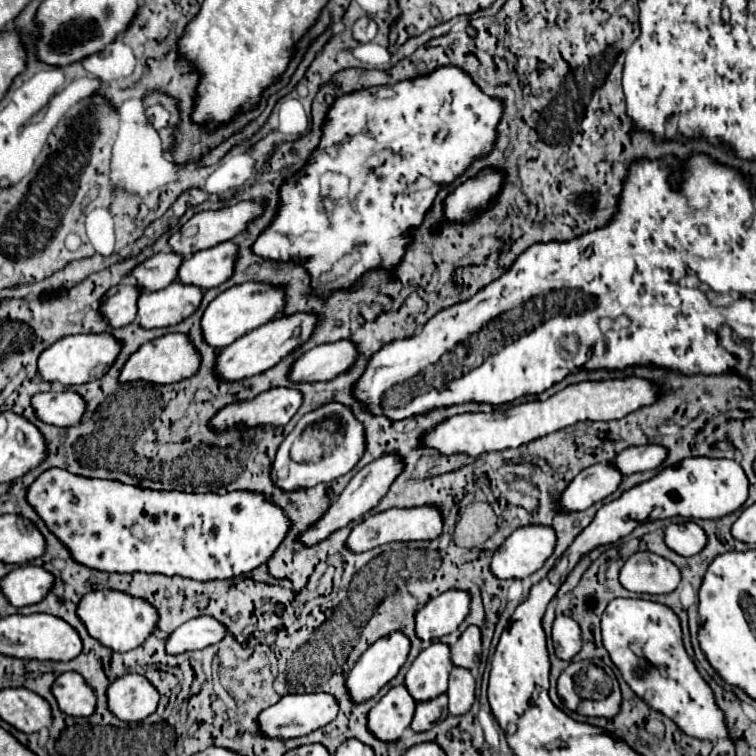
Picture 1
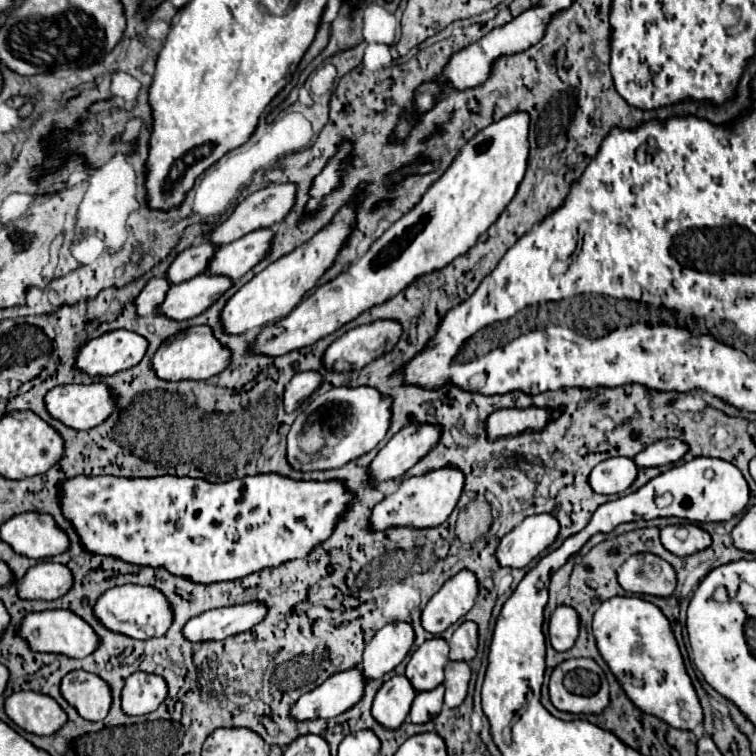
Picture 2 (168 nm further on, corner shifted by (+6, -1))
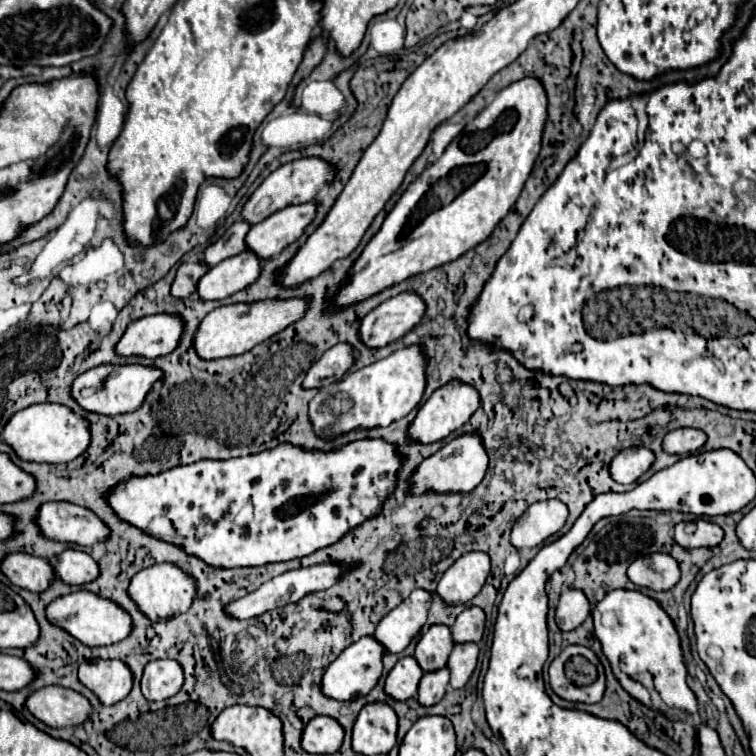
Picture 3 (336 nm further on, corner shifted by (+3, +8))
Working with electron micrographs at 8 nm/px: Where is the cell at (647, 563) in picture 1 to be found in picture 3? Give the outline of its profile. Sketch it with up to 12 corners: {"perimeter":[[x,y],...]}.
{"perimeter":[[668,553],[632,561],[628,579],[668,591],[678,583],[678,561]]}

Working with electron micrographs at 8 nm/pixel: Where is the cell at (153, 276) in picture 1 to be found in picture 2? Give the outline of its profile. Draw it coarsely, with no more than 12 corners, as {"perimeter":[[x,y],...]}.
{"perimeter":[[215,244],[191,246],[173,260],[169,282],[179,284],[209,268]]}

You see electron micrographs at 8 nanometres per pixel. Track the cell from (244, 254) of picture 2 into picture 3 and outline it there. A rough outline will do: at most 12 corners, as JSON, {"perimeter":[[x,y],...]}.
{"perimeter":[[290,205],[250,227],[246,251],[262,261],[296,241],[316,213]]}

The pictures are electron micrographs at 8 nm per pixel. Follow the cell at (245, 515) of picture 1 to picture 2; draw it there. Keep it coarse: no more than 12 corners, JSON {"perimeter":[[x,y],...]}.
{"perimeter":[[273,472],[71,478],[89,552],[199,584],[305,558],[355,498]]}

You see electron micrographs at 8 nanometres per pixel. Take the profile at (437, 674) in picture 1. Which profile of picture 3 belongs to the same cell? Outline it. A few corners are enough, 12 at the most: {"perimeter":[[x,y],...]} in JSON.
{"perimeter":[[430,625],[416,645],[416,661],[432,673],[446,667],[454,647],[446,625]]}

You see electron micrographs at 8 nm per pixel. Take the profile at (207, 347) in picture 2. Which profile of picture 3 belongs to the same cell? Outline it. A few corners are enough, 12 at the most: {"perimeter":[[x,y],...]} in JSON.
{"perimeter":[[306,299],[226,305],[194,335],[200,359],[250,351],[306,311]]}

